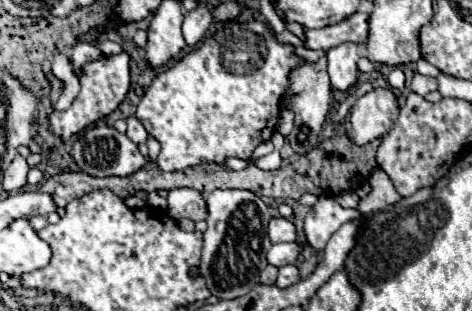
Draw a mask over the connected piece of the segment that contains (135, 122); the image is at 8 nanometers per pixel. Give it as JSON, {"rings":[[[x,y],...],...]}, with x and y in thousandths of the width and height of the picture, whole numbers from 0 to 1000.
{"rings":[[[273,376],[269,383],[269,441],[278,441],[278,453],[286,453],[286,460],[307,460],[316,447],[316,428],[290,376]]]}

